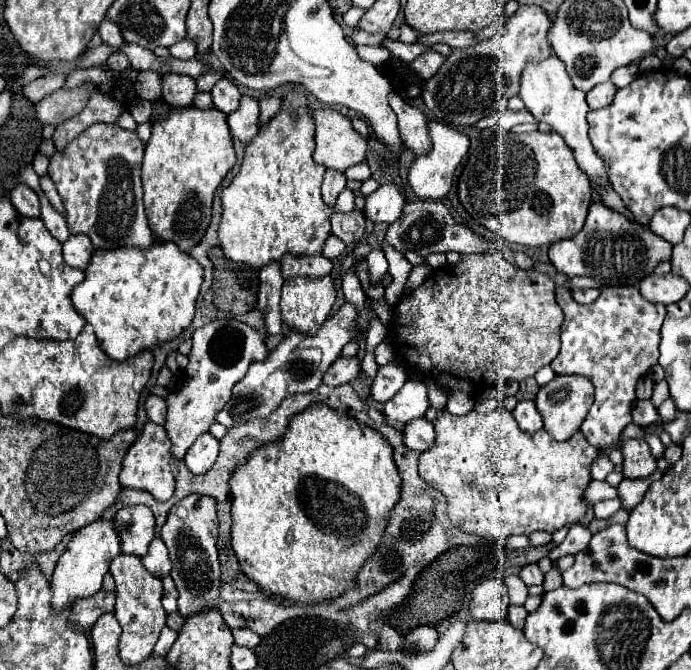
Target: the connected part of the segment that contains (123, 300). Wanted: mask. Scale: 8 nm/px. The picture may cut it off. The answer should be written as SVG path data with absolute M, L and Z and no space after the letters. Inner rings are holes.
M155 241L149 249L97 249L85 269L85 279L73 287L71 301L77 313L93 325L103 351L125 361L143 349L175 339L191 325L201 283L201 265L167 241Z

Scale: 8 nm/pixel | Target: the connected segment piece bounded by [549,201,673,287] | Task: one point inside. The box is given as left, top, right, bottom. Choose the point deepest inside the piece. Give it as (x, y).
(618, 251)

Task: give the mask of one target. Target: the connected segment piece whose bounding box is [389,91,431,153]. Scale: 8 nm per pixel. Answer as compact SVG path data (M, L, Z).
M395 91L389 93L389 105L399 119L399 133L401 133L403 143L413 153L425 153L431 147L425 115L419 109L405 105L405 101Z

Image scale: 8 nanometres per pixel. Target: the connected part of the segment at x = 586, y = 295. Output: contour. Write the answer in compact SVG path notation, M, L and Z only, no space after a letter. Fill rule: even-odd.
M579 289L573 293L573 299L581 305L587 305L587 303L593 303L595 299L599 297L599 289Z

